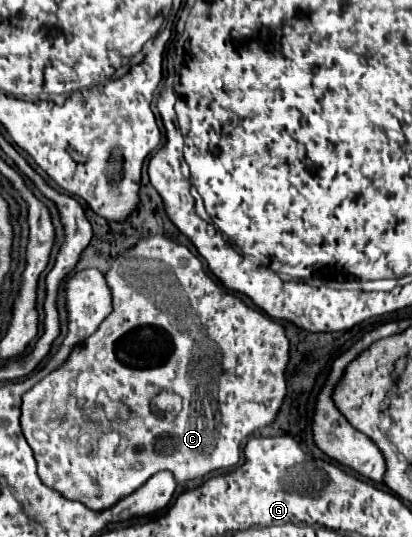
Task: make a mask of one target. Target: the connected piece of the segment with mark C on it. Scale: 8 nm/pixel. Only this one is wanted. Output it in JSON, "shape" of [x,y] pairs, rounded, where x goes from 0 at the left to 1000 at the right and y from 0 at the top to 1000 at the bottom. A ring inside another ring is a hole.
{"shape":[[[398,439],[350,443],[325,462],[291,473],[277,484],[272,499],[262,503],[257,525],[267,529],[267,540],[272,540],[277,581],[243,603],[238,618],[228,618],[228,626],[218,626],[218,633],[209,633],[199,644],[189,644],[189,652],[180,652],[170,659],[170,667],[150,678],[150,685],[141,685],[136,693],[112,700],[102,711],[92,711],[78,726],[68,726],[58,734],[49,775],[53,808],[58,808],[63,823],[73,827],[78,842],[83,842],[83,853],[87,853],[87,864],[92,864],[92,886],[97,886],[102,901],[146,916],[165,931],[199,935],[204,942],[214,942],[223,950],[252,950],[252,946],[277,942],[291,927],[320,920],[364,886],[374,886],[388,875],[413,875],[427,886],[432,898],[456,898],[456,894],[500,886],[519,875],[568,872],[583,857],[583,827],[592,823],[592,816],[602,816],[617,801],[665,786],[665,778],[670,778],[670,771],[684,756],[684,745],[694,737],[689,689],[694,689],[694,678],[699,678],[699,652],[704,652],[689,611],[670,596],[650,592],[636,581],[617,581],[583,555],[553,551],[495,507],[485,484],[456,462],[408,447]],[[393,723],[408,723],[408,726],[417,726],[417,730],[427,730],[447,741],[447,760],[427,775],[427,782],[417,782],[417,786],[393,786],[388,778],[379,778],[364,767],[364,749]],[[267,764],[286,764],[286,775],[291,775],[291,767],[311,767],[320,775],[311,775],[306,782],[267,782]]]}

